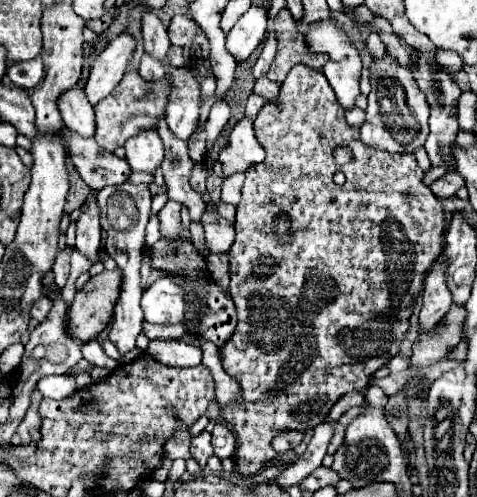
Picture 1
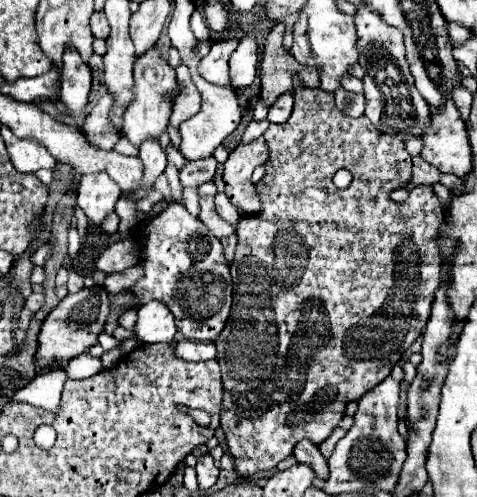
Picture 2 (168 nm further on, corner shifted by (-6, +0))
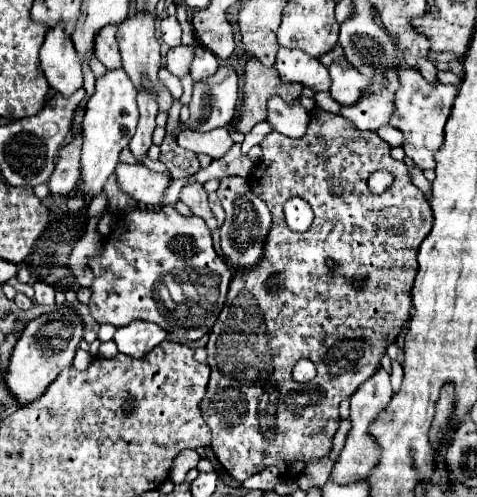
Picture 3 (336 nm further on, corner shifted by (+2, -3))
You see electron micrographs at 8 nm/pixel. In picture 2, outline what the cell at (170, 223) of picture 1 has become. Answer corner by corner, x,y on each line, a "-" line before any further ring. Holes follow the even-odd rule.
170,204
150,220
142,220
134,228
134,236
140,240
140,262
144,268
144,276
128,288
138,300
136,306
158,300
170,308
184,338
214,342
232,306
232,278
220,240
182,204

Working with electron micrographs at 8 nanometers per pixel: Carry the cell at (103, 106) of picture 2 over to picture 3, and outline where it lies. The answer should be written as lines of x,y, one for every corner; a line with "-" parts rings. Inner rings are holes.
82,135
72,137
72,141
58,151
58,163
50,175
48,189
54,195
68,195
78,187
80,179
80,155
82,155

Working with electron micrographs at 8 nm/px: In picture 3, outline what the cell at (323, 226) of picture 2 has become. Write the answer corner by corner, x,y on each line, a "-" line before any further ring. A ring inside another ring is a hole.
314,107
314,111
310,115
312,115
312,119
308,123
308,131
306,131
304,137
290,139
290,137
284,137
284,135
272,131
260,143
264,155
262,155
262,161
256,163
256,169
254,169
252,179
250,179
250,187
258,197
262,197
268,203
268,209
272,211
272,227
268,231
268,241
264,241
264,259
260,259
260,263
256,267
250,267
248,271
236,271
234,273
234,279
232,279
228,295
226,295
224,309
220,311
218,321
212,327
210,341
206,345
208,365
212,369
212,375
210,375
210,383
208,383
208,391
206,391
206,401
202,401
200,407
206,413
208,427
214,431
210,447
214,449
214,453
216,453
218,461
222,463
222,467
238,481
246,481
248,477
252,477
254,473
258,473
258,471
262,471
262,469
266,469
270,465
276,465
280,469
282,477
290,479
290,477
300,475
302,469
308,463
328,455
328,451
332,449
332,437
334,437
334,433
338,429
338,423
340,423
340,415
338,415
340,399
350,399
354,395
354,391
364,381
368,381
368,377
372,377
380,369
380,359
386,355
386,349
396,341
396,337
400,335
404,323
408,323
408,319
410,319
412,283
414,283
416,271
418,271
416,253
418,253
420,243
424,241
424,237
430,233
430,227
432,227
430,203
426,201
424,193
410,183
406,165
402,161
396,161
396,159
390,157
390,145
384,139
380,139
376,131
360,131
358,127
352,127
352,123
348,123
348,119
332,115
332,113
328,113
324,109
316,109
316,107
-
378,169
390,171
394,175
394,181
392,181
390,189
386,189
380,195
374,195
368,189
368,177
-
332,187
342,187
344,189
342,195
332,195
-
296,195
298,197
308,197
308,203
310,203
312,211
316,211
312,227
308,231
304,231
304,233
290,231
290,227
286,225
286,219
284,219
284,203
286,203
286,199
296,197
-
354,275
362,275
362,285
360,287
356,287
352,283
-
302,357
310,359
318,369
318,375
310,383
298,383
298,381
292,379
292,367

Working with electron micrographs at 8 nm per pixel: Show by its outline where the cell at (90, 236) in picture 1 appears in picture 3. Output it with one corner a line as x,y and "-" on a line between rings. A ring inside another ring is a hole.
122,67
106,71
106,75
96,79
96,91
88,99
86,115
82,121
82,177
80,177
80,193
86,199
94,199
106,185
108,177
114,173
118,165
120,151
128,145
136,131
138,123
138,107
136,107
136,95
132,81
128,79
126,71

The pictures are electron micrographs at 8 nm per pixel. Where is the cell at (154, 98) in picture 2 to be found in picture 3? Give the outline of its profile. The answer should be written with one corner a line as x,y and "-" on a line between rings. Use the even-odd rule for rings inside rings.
134,13
124,23
120,23
116,37
118,37
118,45
120,45
120,55
122,55
122,67
128,73
128,77
132,79
134,87
144,89
142,81
148,79
152,85
152,95
158,103
158,109
168,111
172,107
172,95
166,89
166,85
158,79
158,71
162,67
162,63
160,63
162,57
160,57
160,43
154,37
154,17
150,13
140,13
140,15

